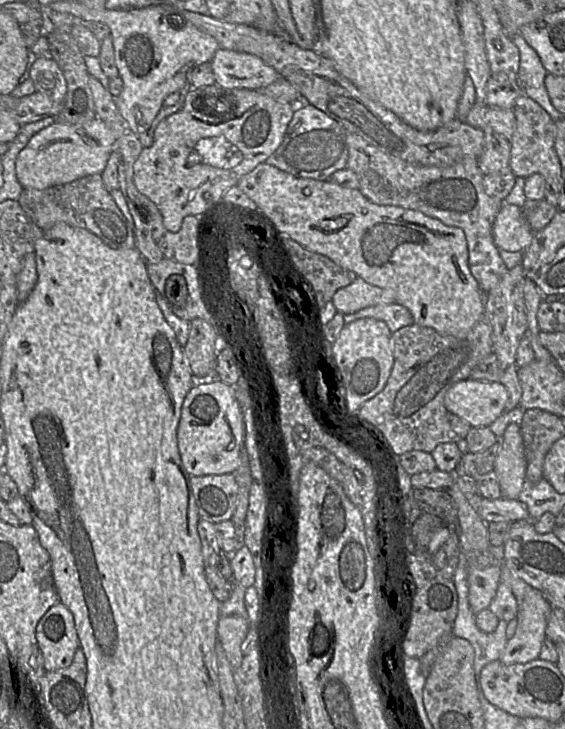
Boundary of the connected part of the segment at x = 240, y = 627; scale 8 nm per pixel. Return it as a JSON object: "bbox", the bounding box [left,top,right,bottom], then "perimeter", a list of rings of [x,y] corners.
{"bbox":[217,615,249,670],"perimeter":[[[239,615],[220,616],[217,624],[217,641],[225,651],[231,667],[236,670],[242,663],[241,644],[246,638],[249,621]]]}

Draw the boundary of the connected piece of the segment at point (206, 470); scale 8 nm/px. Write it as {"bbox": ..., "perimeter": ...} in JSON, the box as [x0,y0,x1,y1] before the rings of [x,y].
{"bbox":[177,378,244,476],"perimeter":[[[218,378],[196,380],[186,394],[177,427],[182,465],[189,476],[233,473],[242,463],[244,423],[232,387]]]}

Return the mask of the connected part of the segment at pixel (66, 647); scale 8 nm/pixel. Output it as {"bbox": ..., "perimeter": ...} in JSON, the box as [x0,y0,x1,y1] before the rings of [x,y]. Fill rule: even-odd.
{"bbox":[35,602,79,672],"perimeter":[[[61,602],[53,605],[39,620],[35,637],[47,672],[67,668],[79,648],[71,611]]]}

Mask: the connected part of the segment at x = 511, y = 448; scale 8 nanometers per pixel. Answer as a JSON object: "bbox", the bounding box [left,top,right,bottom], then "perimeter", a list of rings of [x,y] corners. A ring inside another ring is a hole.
{"bbox":[493,423,527,500],"perimeter":[[[511,423],[499,439],[500,449],[493,471],[496,473],[502,497],[518,500],[526,480],[527,463],[520,426]]]}

